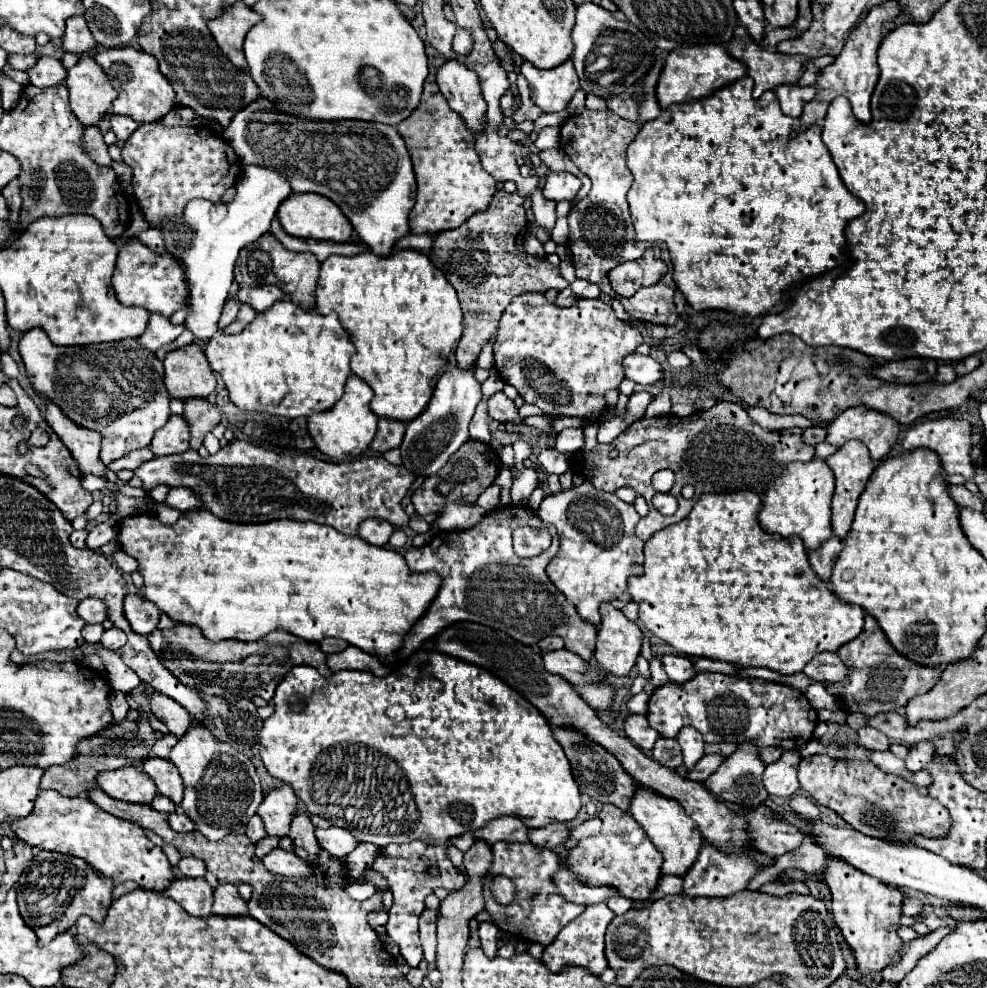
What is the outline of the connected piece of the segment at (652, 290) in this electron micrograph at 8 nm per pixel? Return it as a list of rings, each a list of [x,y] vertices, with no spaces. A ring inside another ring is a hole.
[[[669,270],[667,276],[663,276],[655,286],[641,288],[631,298],[621,298],[619,302],[635,320],[673,326],[677,322],[677,312],[673,302],[673,294],[677,286],[671,276],[673,272]]]

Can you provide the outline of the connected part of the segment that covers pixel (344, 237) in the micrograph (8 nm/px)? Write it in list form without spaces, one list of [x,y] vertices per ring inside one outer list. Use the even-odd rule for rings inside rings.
[[[293,194],[289,196],[277,212],[277,218],[283,230],[291,236],[299,238],[317,238],[317,240],[331,240],[331,242],[349,242],[351,240],[351,224],[349,220],[337,210],[337,206],[319,194]]]

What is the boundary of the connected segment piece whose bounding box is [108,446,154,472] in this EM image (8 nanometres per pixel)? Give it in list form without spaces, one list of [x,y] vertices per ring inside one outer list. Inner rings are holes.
[[[149,446],[141,448],[141,450],[133,450],[126,456],[115,460],[108,465],[108,468],[114,472],[120,469],[136,470],[143,462],[149,461],[154,457],[154,454],[149,450]]]

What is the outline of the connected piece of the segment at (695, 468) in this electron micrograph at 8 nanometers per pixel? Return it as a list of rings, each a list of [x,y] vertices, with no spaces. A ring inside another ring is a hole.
[[[719,402],[717,406],[713,406],[711,410],[699,410],[699,412],[695,412],[693,416],[687,416],[687,418],[677,418],[677,416],[659,416],[659,418],[641,418],[641,420],[637,420],[637,422],[633,422],[621,436],[617,436],[617,450],[619,450],[619,456],[617,456],[617,460],[611,460],[609,456],[607,456],[607,452],[609,452],[609,444],[599,444],[595,450],[591,450],[589,454],[585,454],[585,452],[579,452],[579,456],[573,456],[573,458],[579,458],[579,460],[571,460],[571,468],[579,474],[579,476],[583,476],[585,480],[589,480],[597,490],[603,490],[603,492],[615,492],[617,488],[623,488],[623,486],[629,486],[629,488],[633,488],[639,496],[643,496],[645,500],[647,500],[647,504],[649,504],[649,522],[639,522],[639,526],[637,526],[637,536],[645,542],[645,540],[649,540],[655,532],[659,532],[659,530],[663,530],[663,528],[667,528],[667,526],[671,526],[671,524],[675,524],[675,522],[679,522],[679,520],[683,520],[689,512],[691,512],[691,508],[693,508],[693,504],[699,500],[699,496],[701,494],[705,494],[705,492],[739,492],[739,490],[751,490],[751,492],[755,492],[755,494],[765,494],[765,490],[767,490],[767,486],[773,482],[773,478],[777,478],[779,474],[781,474],[781,470],[789,464],[789,462],[793,462],[793,460],[801,460],[801,462],[809,462],[811,458],[815,458],[815,448],[813,446],[809,446],[809,444],[805,444],[803,442],[803,438],[801,438],[801,434],[803,434],[803,430],[801,428],[787,428],[787,430],[765,430],[765,428],[761,428],[759,424],[755,424],[751,418],[749,418],[749,414],[745,412],[745,408],[741,406],[741,404],[735,404],[735,402]],[[663,468],[669,468],[669,470],[673,470],[675,472],[675,486],[677,486],[677,500],[679,500],[679,510],[673,514],[673,516],[663,516],[659,510],[655,510],[653,508],[653,504],[651,504],[651,498],[653,498],[653,494],[655,494],[655,490],[651,490],[651,476],[657,472],[657,470],[663,470]],[[685,484],[691,484],[693,488],[695,488],[695,496],[691,498],[691,500],[685,500],[683,496],[681,496],[681,488],[685,486]]]

